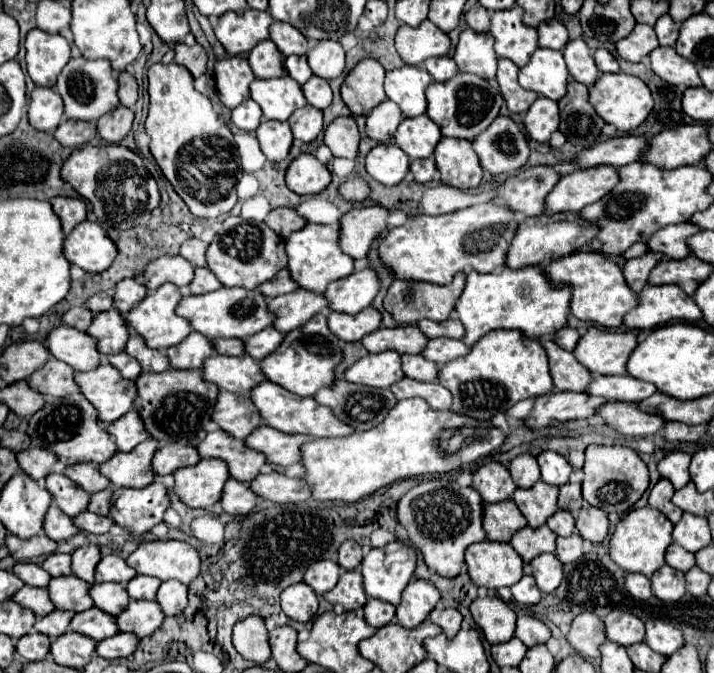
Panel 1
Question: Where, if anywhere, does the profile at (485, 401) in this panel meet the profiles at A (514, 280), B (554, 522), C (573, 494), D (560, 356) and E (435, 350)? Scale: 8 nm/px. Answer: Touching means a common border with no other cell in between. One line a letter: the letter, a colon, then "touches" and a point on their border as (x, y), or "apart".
A: touches (505, 329)
B: apart
C: apart
D: touches (546, 356)
E: touches (455, 358)

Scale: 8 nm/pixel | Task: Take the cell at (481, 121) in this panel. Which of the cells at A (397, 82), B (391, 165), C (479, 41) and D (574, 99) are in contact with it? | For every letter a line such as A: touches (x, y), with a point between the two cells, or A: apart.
A: touches (425, 96)
B: apart
C: touches (473, 74)
D: apart

